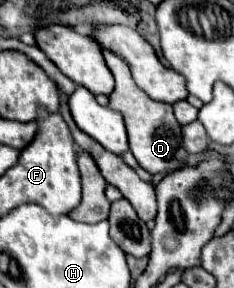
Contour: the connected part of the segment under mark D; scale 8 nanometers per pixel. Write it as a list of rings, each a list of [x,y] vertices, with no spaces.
[[[99,44],[99,48],[105,56],[105,64],[109,66],[109,70],[115,78],[115,88],[109,94],[109,106],[113,110],[121,112],[121,116],[125,120],[125,126],[127,126],[127,134],[129,134],[129,146],[131,146],[131,152],[137,158],[139,166],[145,168],[151,174],[177,170],[181,160],[187,156],[187,150],[185,150],[183,140],[181,140],[181,124],[177,122],[177,118],[173,114],[173,106],[149,98],[133,82],[133,76],[131,76],[131,70],[129,70],[127,62],[121,60],[119,56],[115,56],[111,50],[103,48],[101,44]]]

